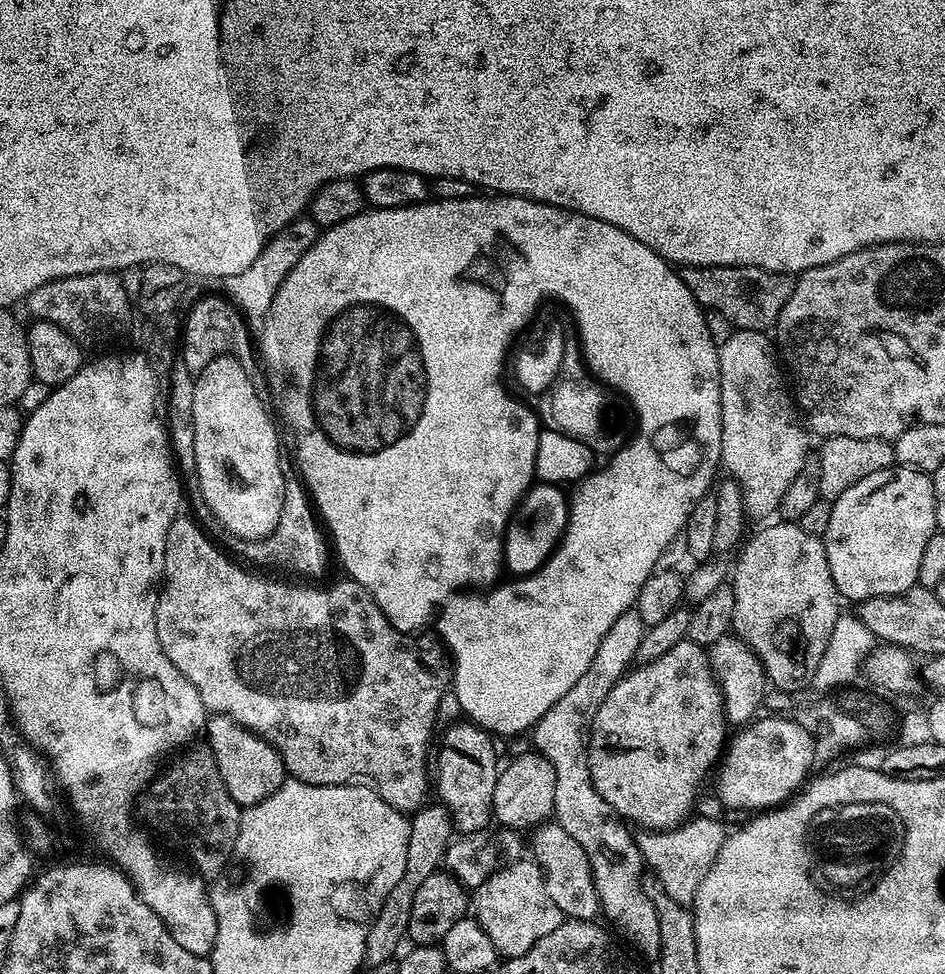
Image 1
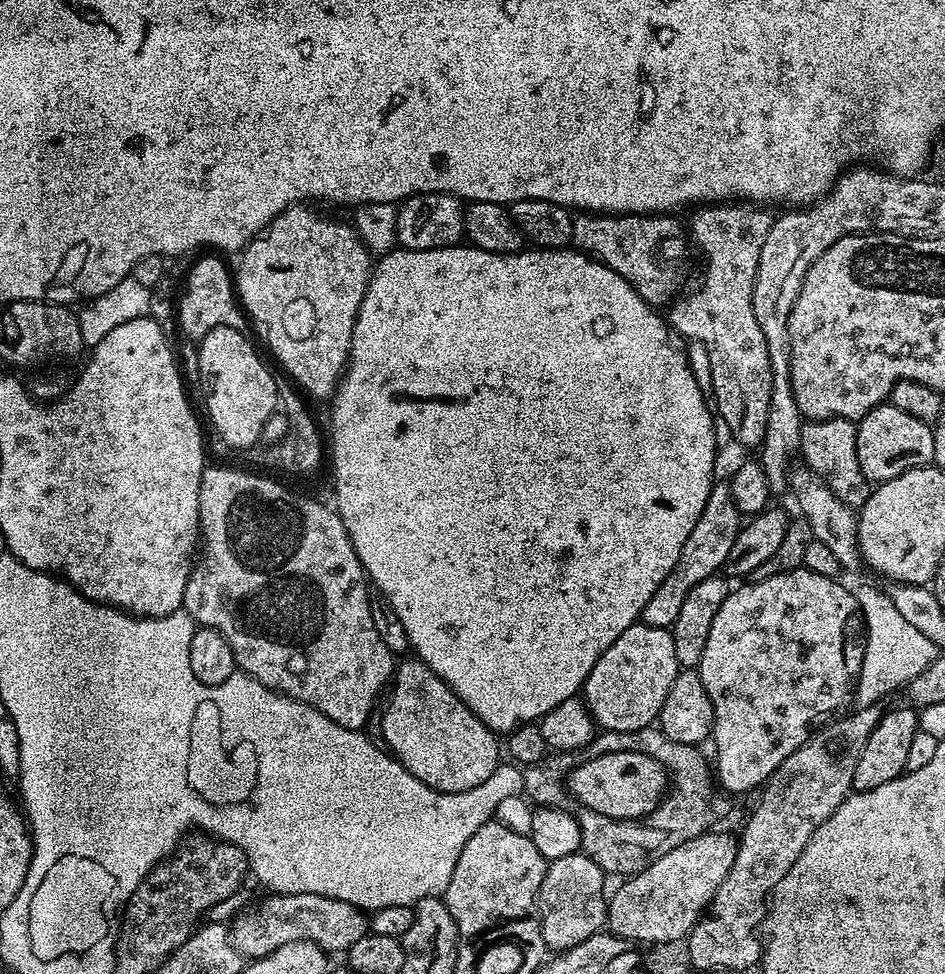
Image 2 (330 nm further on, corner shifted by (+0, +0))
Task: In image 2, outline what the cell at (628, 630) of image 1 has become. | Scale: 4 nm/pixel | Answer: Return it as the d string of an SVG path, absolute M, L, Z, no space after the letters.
M715 483L698 522L686 538L682 554L679 555L674 570L664 579L662 586L654 592L650 602L646 602L640 620L650 626L671 629L673 622L678 618L678 613L682 611L682 602L686 602L686 594L690 594L690 590L698 586L698 582L710 578L723 569L741 526L742 517L734 506L727 483Z

